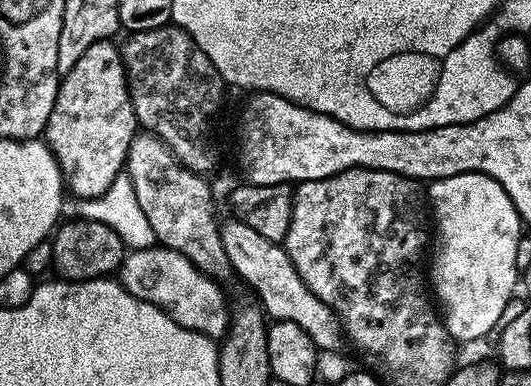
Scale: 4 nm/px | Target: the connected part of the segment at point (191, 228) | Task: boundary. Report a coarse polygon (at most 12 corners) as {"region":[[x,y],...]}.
{"region":[[158,136],[125,175],[162,247],[232,278],[211,188]]}

